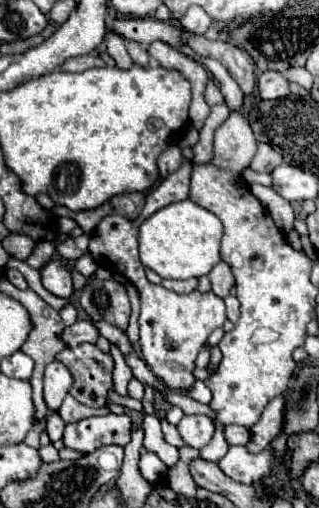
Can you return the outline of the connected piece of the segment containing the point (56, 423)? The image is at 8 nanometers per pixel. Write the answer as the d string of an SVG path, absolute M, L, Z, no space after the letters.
M50 412L48 418L46 418L46 432L50 436L50 440L60 440L62 438L62 430L64 430L64 420L56 414L56 412Z

